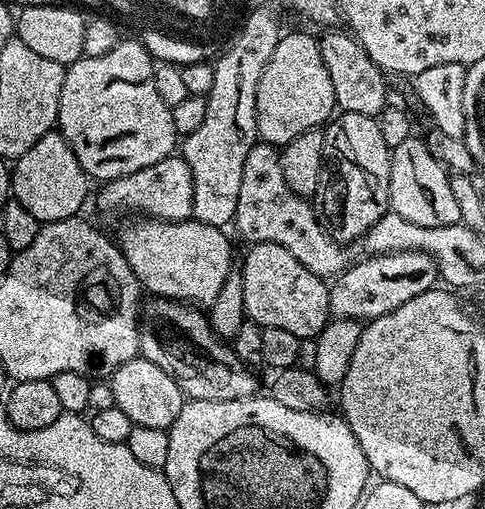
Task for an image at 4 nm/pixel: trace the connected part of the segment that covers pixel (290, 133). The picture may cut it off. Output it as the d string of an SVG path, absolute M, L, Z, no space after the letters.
M306 33L282 35L258 80L256 119L259 138L275 147L286 146L302 133L325 126L335 109L332 75L320 57L318 37L309 37Z

